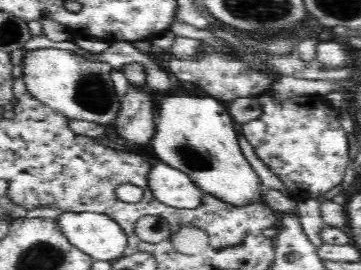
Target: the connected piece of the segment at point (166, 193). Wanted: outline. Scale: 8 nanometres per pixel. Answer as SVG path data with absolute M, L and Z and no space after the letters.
M160 161L148 174L148 185L160 203L178 209L194 209L203 200L204 191L185 173Z

